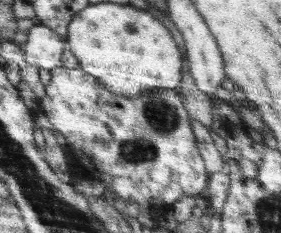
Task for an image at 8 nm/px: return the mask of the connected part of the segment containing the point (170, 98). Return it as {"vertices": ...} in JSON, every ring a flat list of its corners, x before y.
{"vertices":[[61,66,54,68,50,73,51,80,49,84,44,86,46,93,43,98,38,100,37,112,41,112,47,116,47,120,53,124,54,130,57,129,59,134,63,134,65,137,66,148,72,154,72,158,68,162,72,171,77,170,78,174,83,178,104,182,107,187,107,192,118,194,123,200,128,202,130,209,135,213,139,210,146,210,146,208,155,212,159,205,173,204,183,196,192,196,204,202,209,176,206,172,203,159,199,154,199,150,197,150,197,140,195,134,193,134,193,128,191,128,190,116,182,104,182,96,177,89,149,89,139,95,127,97,107,90,107,87,101,81,87,74,81,67,67,68]]}

